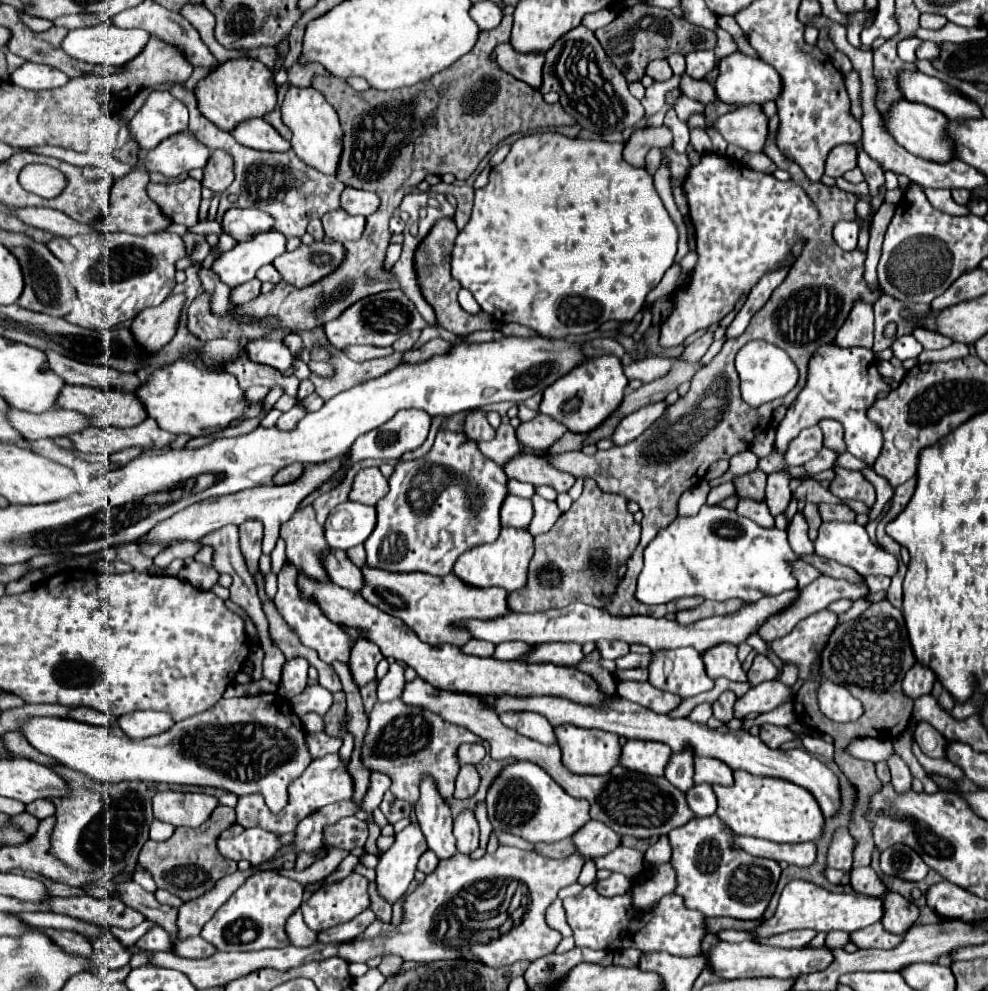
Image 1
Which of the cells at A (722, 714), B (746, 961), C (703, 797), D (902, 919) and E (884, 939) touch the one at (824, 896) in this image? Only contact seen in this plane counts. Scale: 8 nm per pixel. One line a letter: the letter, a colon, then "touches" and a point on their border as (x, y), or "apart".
A: apart
B: touches (768, 937)
C: apart
D: touches (884, 910)
E: touches (864, 927)

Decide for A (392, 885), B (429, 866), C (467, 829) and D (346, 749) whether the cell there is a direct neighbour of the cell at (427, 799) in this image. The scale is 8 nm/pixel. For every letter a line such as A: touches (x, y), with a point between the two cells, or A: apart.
A: touches (422, 834)
B: touches (434, 854)
C: touches (454, 836)
D: apart

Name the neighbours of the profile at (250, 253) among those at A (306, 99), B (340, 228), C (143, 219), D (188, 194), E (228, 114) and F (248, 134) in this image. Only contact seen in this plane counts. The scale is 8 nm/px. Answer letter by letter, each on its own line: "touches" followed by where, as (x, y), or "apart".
A: apart
B: apart
C: apart
D: apart
E: apart
F: apart

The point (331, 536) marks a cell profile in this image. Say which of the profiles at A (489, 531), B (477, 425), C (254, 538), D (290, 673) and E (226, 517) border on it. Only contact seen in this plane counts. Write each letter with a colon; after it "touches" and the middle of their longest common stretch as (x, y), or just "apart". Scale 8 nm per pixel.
A: touches (374, 525)
B: apart
C: apart
D: apart
E: apart

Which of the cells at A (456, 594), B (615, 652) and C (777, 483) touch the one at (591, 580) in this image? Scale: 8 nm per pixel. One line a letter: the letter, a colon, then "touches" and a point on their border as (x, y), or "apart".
A: touches (507, 604)
B: apart
C: apart

